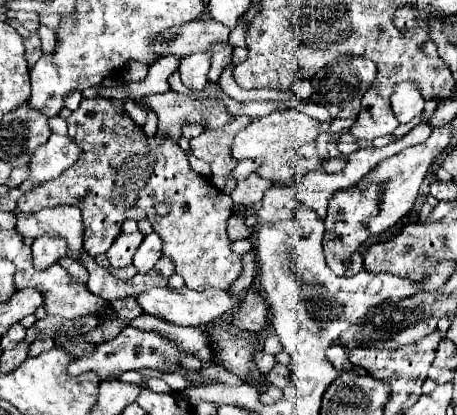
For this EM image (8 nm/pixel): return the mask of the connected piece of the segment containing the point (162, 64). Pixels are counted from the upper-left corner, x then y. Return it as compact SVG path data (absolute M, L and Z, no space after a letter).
M174 56L160 58L150 66L148 76L142 82L124 82L122 86L126 86L126 90L132 94L132 98L148 96L148 94L164 94L166 90L170 90L168 76L174 70L178 70L178 64L180 64L180 60Z

